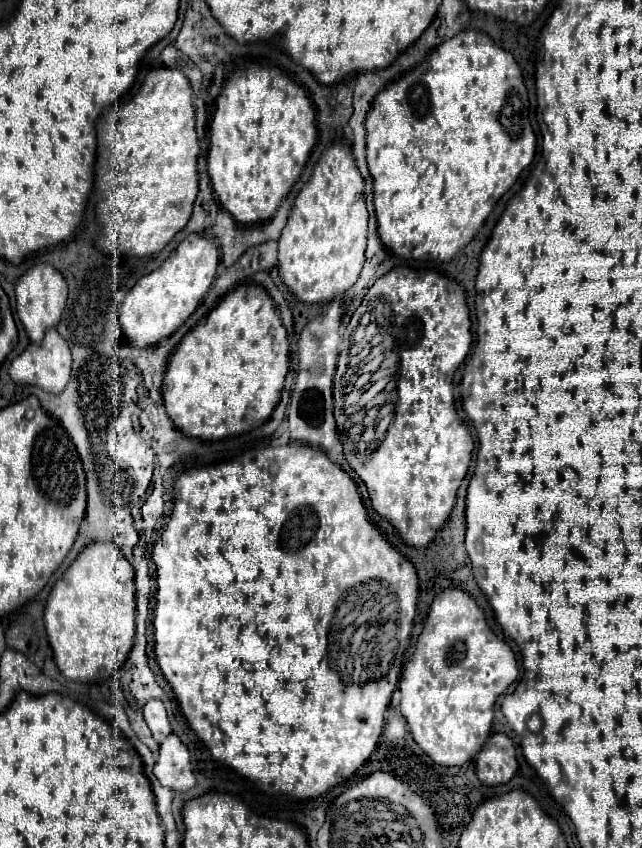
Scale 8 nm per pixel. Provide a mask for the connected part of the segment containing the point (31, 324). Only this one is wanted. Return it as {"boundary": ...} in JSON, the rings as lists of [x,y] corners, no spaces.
{"boundary":[[[38,263],[18,279],[18,283],[16,283],[16,313],[18,313],[18,319],[22,321],[26,335],[32,343],[40,345],[46,329],[58,325],[62,311],[66,307],[66,297],[68,297],[66,281],[52,265]]]}

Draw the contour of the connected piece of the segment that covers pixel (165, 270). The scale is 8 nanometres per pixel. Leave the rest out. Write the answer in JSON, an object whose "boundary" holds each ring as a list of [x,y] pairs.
{"boundary":[[[192,233],[188,235],[174,251],[174,257],[168,257],[162,267],[144,275],[116,305],[118,325],[122,335],[132,347],[144,349],[154,347],[162,339],[178,331],[178,327],[196,311],[202,297],[216,279],[216,269],[220,263],[220,253],[214,239],[206,235]]]}

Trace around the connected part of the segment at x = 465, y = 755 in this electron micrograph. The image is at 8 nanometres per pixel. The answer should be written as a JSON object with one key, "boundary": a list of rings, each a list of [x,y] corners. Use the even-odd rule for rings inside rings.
{"boundary":[[[444,589],[430,605],[424,631],[418,639],[416,653],[406,665],[400,679],[400,711],[408,721],[412,739],[418,747],[442,767],[458,767],[476,757],[492,729],[494,703],[518,679],[518,663],[512,649],[498,639],[486,625],[484,611],[460,589]]]}

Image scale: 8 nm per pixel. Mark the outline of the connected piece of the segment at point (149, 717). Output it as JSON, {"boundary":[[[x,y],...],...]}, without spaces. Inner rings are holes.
{"boundary":[[[158,699],[148,701],[144,707],[144,719],[146,719],[156,743],[162,743],[170,735],[170,723],[168,723],[168,715],[164,711],[162,701],[158,701]]]}

